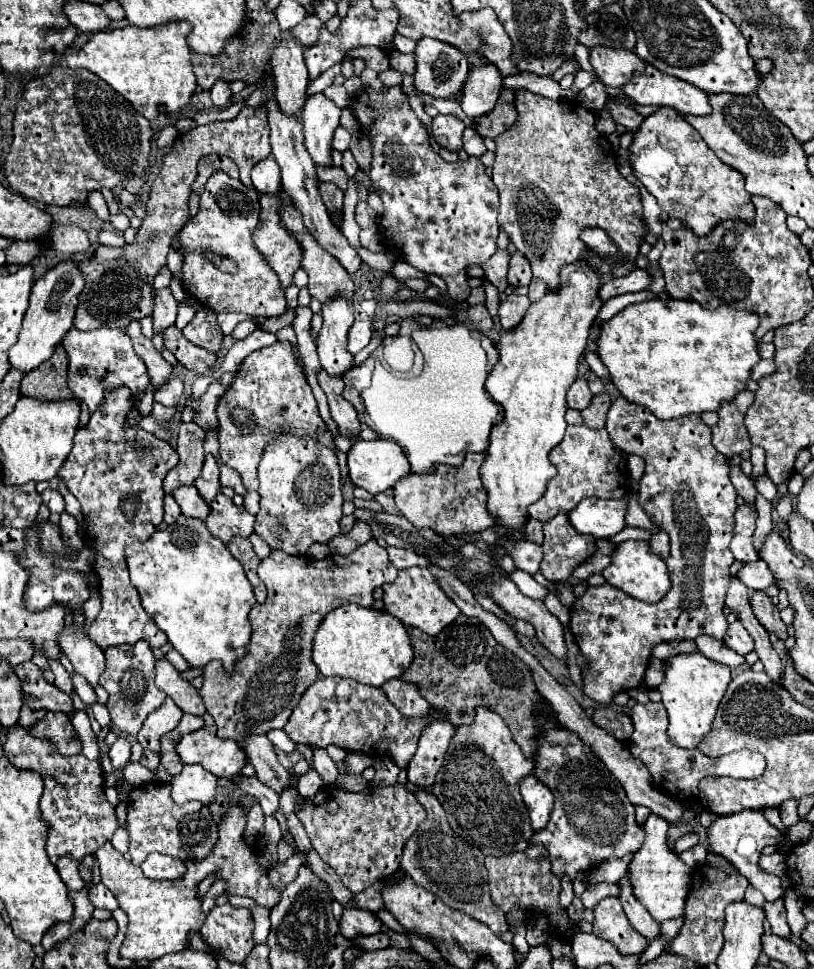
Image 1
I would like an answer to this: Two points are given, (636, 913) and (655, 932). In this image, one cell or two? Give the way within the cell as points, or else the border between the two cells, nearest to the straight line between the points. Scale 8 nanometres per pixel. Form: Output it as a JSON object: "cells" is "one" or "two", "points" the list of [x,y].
{"cells":"one","points":[[644,925]]}

